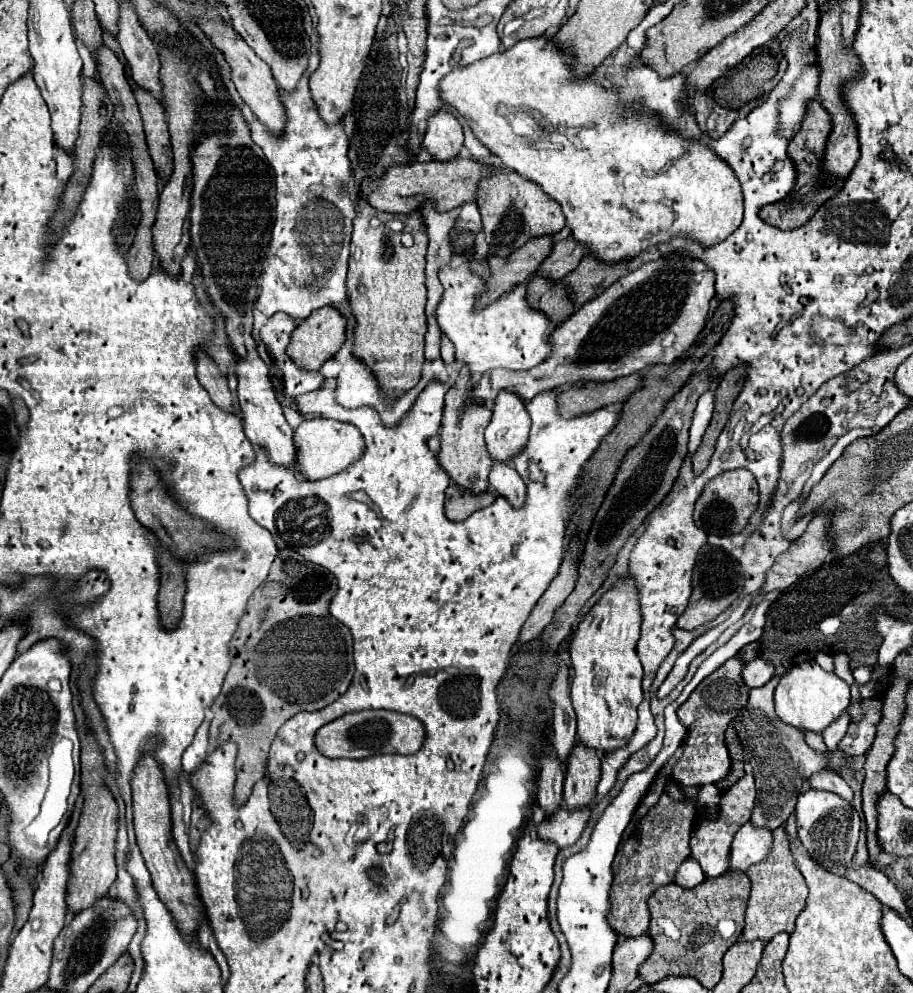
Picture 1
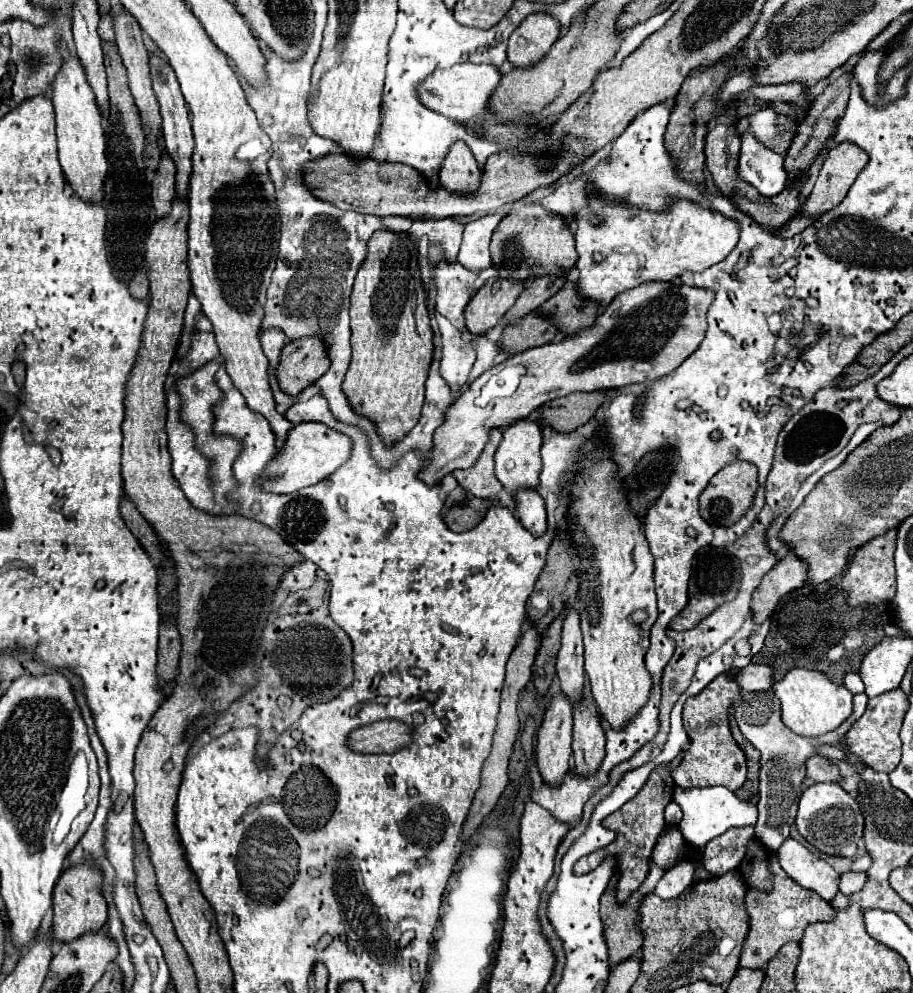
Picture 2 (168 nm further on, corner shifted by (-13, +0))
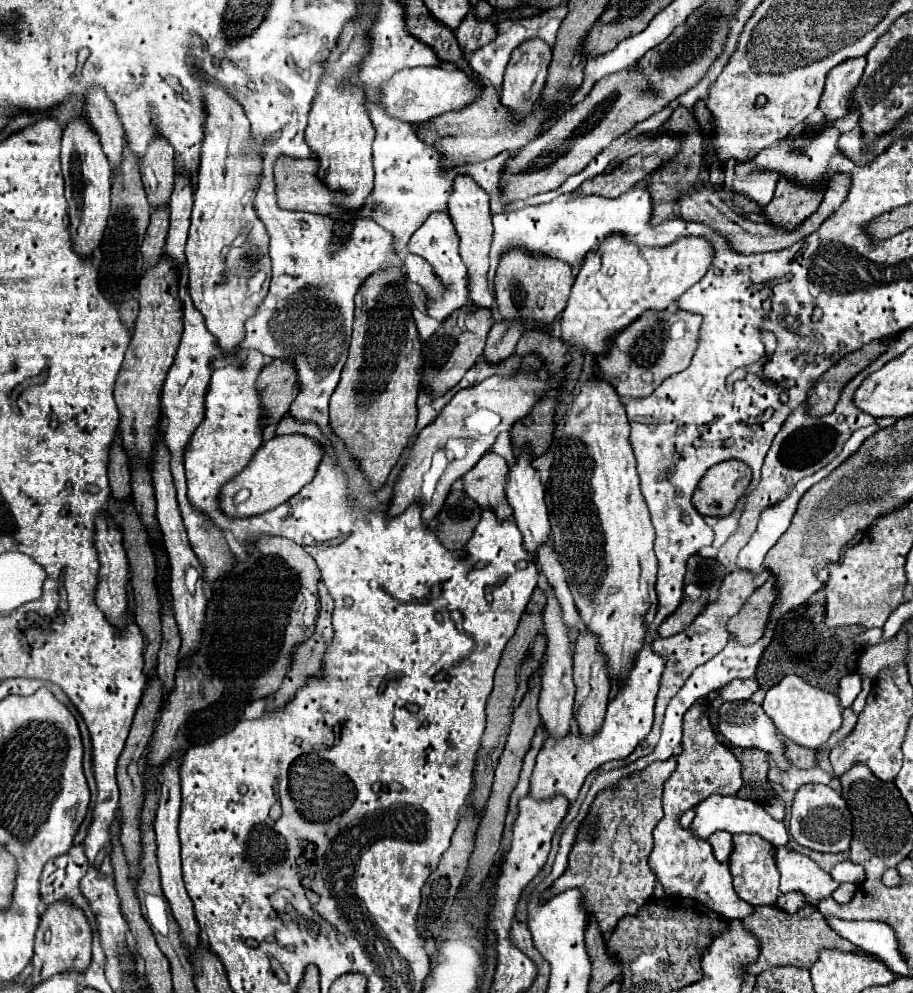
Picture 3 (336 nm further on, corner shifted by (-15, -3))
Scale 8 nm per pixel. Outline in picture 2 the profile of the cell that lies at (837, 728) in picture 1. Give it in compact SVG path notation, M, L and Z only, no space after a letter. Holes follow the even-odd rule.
M813 755L809 759L807 777L811 777L815 783L839 783L843 779L839 767L831 761L825 761L821 755Z

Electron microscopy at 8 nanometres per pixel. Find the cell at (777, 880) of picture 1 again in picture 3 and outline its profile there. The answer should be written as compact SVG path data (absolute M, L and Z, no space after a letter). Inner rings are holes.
M757 906L755 914L747 916L743 920L745 928L751 930L759 942L761 942L761 952L755 964L751 964L747 968L749 974L757 976L769 968L777 968L777 966L797 966L797 968L811 968L817 958L819 952L825 948L835 948L841 952L853 952L859 954L861 950L851 946L849 942L843 942L843 938L839 938L825 922L823 914L819 914L817 906L805 906L801 908L797 914L783 914L783 910L775 908L775 906Z

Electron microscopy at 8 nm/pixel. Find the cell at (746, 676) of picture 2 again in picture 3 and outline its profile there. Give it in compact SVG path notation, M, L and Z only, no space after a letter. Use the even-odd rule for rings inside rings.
M735 680L729 682L721 692L719 698L723 702L739 702L739 700L749 700L751 694L759 688L757 680Z

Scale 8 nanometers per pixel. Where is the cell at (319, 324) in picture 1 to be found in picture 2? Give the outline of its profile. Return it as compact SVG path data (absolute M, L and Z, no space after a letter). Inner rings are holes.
M317 335L301 337L285 345L281 363L277 367L277 377L285 393L299 395L305 387L329 371L329 367L331 359L325 339Z

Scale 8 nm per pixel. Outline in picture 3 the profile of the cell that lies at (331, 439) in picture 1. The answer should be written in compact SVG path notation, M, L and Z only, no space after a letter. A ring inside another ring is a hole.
M301 434L277 436L269 442L263 442L251 462L239 472L239 476L231 478L223 486L223 492L219 494L221 512L231 518L251 518L277 508L279 504L287 502L295 492L299 492L307 482L311 482L321 458L321 444Z

